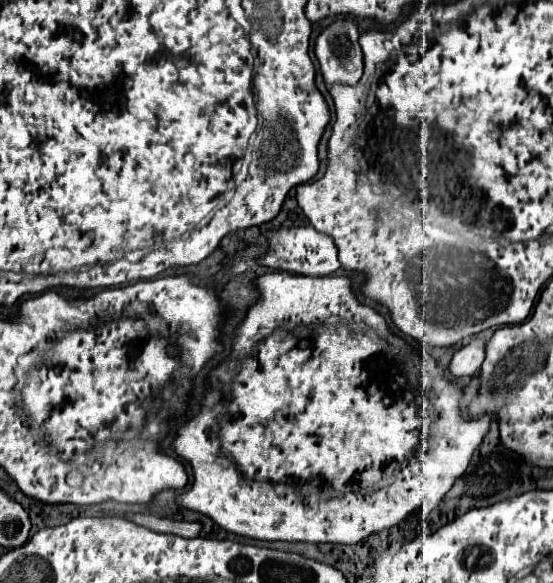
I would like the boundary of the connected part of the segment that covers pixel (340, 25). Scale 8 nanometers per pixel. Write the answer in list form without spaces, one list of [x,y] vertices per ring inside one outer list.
[[[336,19],[316,39],[316,57],[326,85],[356,85],[364,73],[364,55],[352,19]]]

